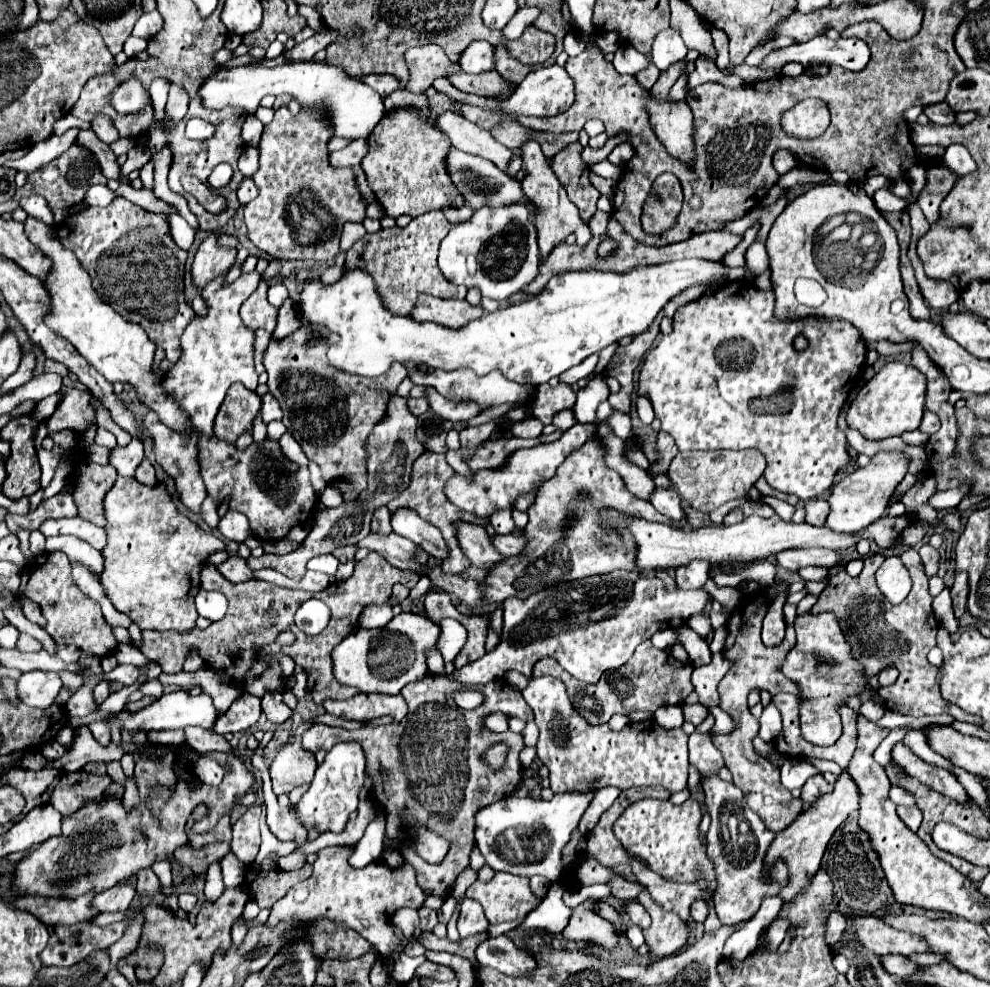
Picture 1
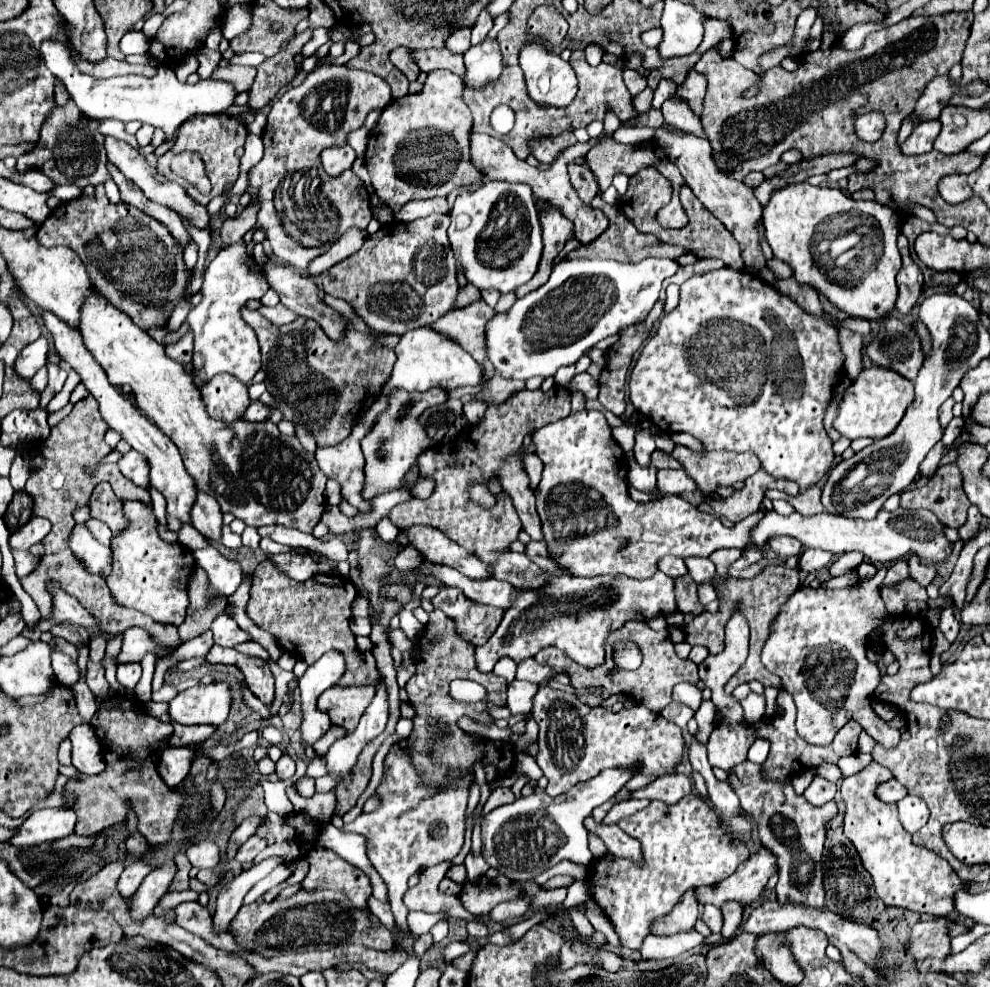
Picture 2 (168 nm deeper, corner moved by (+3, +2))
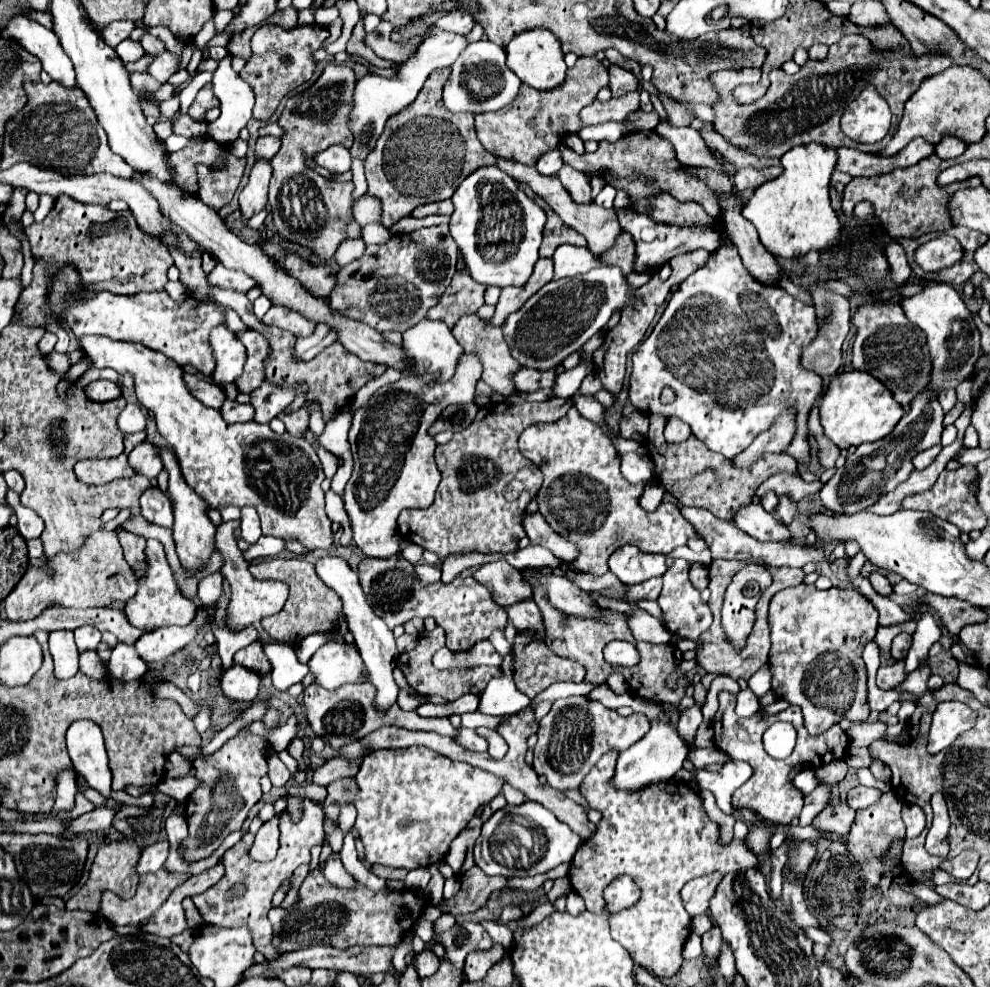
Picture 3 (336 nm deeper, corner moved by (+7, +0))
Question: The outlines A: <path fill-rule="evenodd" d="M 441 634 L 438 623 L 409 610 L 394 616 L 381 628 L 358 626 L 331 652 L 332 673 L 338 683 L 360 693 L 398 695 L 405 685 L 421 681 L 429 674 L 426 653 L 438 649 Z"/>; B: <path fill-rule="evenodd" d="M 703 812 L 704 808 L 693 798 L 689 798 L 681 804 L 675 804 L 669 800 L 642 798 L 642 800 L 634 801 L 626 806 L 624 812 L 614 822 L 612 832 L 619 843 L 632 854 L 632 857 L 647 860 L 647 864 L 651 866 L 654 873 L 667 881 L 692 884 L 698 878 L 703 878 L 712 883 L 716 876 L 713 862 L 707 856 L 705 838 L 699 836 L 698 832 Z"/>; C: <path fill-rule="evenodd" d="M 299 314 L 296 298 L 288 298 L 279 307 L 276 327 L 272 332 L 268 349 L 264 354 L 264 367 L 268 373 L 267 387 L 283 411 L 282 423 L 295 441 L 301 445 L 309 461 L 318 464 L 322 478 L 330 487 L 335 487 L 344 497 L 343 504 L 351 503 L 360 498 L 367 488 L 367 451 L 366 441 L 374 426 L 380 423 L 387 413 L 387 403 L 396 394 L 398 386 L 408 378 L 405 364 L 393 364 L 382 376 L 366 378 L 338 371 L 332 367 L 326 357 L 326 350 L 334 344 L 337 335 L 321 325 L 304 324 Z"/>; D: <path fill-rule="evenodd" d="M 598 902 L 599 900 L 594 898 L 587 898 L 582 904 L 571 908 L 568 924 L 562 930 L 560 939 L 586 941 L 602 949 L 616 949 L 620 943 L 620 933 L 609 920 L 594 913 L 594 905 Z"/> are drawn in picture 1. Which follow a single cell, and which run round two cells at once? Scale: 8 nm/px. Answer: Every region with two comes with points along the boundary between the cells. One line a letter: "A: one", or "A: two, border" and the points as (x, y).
A: one
B: one
C: two, border (301, 326), (281, 339), (272, 338)
D: one

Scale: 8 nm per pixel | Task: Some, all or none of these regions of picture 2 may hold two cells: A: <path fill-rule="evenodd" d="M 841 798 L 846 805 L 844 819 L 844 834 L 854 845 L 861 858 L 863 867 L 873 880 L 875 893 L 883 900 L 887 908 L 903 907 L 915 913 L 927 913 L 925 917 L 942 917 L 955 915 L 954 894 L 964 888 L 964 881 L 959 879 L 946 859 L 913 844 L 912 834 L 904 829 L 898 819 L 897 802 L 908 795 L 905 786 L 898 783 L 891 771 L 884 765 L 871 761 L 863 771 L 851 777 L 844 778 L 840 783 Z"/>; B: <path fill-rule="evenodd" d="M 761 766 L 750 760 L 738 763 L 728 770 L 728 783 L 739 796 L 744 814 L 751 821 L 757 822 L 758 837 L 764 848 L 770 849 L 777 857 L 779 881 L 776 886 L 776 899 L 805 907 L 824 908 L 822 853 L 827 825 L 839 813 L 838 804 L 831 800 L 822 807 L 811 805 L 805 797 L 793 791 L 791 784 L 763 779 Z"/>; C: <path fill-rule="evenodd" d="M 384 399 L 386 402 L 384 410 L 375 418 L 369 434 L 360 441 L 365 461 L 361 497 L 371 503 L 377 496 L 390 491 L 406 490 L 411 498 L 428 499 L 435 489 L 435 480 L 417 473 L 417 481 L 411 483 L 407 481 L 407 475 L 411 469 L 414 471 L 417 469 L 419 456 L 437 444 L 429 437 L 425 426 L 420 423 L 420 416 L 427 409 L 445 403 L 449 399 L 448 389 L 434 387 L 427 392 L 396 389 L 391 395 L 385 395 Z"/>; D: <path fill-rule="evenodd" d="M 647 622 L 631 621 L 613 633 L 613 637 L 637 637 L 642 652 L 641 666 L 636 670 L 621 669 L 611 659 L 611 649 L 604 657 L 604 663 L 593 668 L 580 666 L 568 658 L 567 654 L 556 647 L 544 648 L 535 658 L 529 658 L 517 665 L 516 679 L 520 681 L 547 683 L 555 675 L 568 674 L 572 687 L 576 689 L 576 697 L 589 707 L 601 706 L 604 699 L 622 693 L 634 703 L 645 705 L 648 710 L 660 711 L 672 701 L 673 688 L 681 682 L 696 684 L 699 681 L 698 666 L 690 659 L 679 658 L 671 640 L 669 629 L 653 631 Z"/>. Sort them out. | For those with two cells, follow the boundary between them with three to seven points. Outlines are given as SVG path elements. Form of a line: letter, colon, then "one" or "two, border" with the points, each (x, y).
A: two, border (892, 778), (881, 782), (875, 788), (875, 795), (885, 802), (895, 804)
B: one
C: one
D: two, border (534, 658), (536, 661), (562, 669), (566, 673)

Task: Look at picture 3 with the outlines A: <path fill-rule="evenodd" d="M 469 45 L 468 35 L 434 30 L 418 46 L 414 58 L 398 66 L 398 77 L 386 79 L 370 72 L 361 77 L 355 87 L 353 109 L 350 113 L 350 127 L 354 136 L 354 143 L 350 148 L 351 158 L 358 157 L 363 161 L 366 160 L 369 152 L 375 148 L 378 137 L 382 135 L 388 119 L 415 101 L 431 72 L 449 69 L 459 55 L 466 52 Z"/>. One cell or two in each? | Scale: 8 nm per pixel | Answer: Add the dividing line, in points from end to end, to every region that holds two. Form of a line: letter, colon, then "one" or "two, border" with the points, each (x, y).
A: one

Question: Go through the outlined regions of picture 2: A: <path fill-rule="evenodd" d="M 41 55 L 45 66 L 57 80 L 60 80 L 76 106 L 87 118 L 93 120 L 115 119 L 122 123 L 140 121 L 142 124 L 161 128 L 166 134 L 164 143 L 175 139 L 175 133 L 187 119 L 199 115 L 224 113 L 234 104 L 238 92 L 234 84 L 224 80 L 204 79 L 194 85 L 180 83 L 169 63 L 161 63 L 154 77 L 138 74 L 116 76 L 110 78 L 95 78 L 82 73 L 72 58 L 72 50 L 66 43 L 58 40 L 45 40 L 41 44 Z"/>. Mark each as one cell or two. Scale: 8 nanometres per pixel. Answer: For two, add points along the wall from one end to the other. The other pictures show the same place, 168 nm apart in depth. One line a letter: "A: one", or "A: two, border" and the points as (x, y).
A: one

